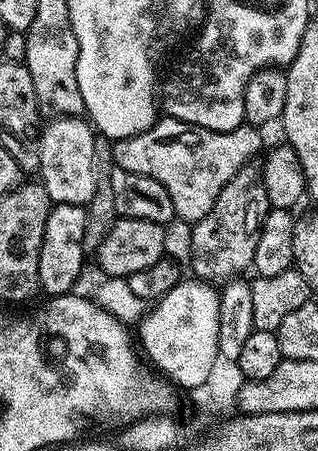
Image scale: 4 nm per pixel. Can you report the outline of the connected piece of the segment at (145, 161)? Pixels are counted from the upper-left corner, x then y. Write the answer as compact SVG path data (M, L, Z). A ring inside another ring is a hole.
M164 117L146 131L115 142L112 156L115 168L158 179L158 183L170 191L170 203L174 203L176 217L195 223L214 207L214 199L222 195L222 187L247 166L244 164L256 152L261 152L260 133L257 126L247 123L234 127L234 131L210 131L173 117Z

